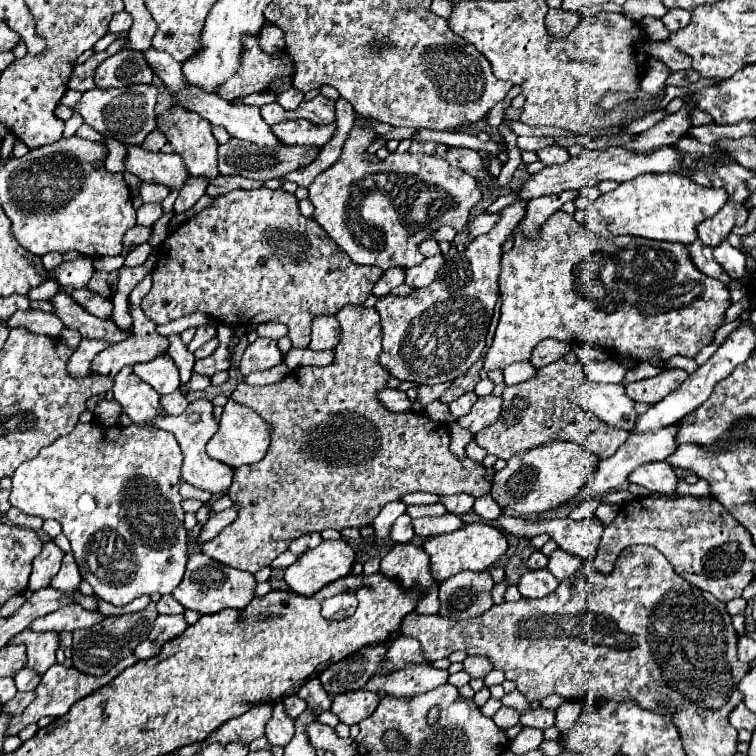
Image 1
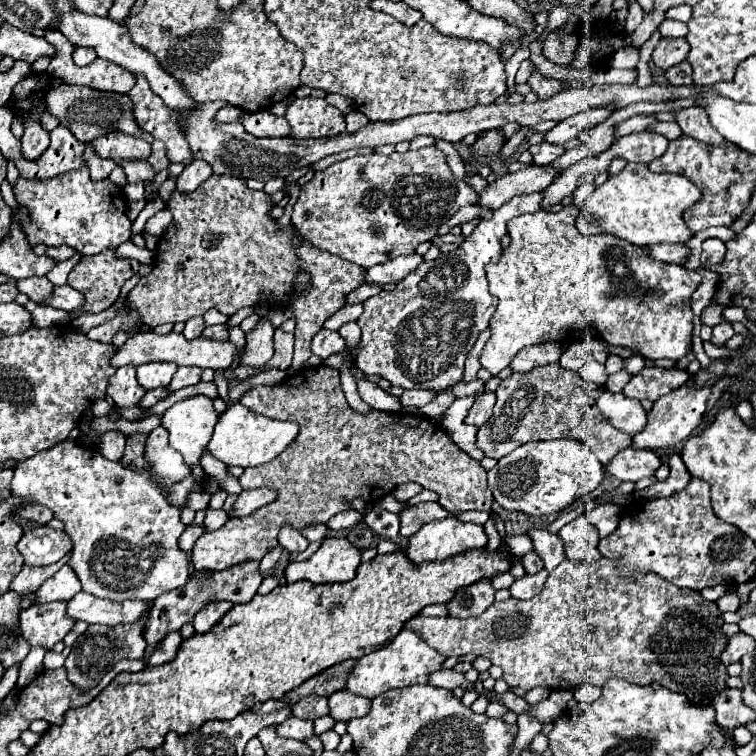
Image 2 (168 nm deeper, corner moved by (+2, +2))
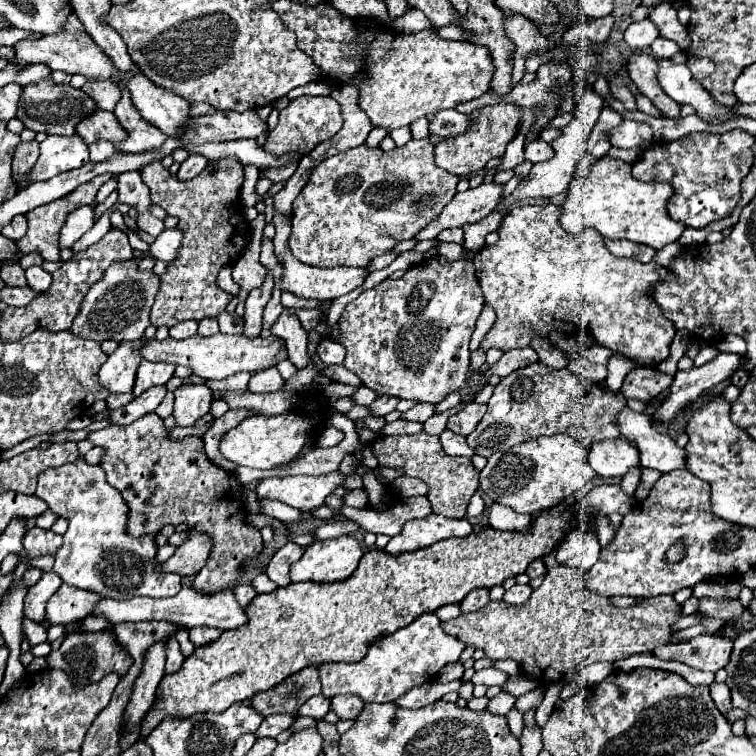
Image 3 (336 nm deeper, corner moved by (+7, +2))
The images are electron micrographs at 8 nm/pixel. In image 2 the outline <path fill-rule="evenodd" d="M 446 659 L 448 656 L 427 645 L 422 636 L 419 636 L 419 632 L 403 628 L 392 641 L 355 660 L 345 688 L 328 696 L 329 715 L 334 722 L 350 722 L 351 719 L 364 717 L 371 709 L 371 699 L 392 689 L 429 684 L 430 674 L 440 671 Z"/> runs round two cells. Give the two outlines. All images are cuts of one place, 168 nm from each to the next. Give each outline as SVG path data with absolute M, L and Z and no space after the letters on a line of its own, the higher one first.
M403 628L392 641L355 660L345 688L354 695L371 700L392 689L426 685L429 684L430 674L440 671L446 659L448 656L438 653L431 645L427 645L422 636L419 636L419 632Z
M346 688L328 696L330 717L335 721L350 722L364 717L371 709L371 700L350 693Z

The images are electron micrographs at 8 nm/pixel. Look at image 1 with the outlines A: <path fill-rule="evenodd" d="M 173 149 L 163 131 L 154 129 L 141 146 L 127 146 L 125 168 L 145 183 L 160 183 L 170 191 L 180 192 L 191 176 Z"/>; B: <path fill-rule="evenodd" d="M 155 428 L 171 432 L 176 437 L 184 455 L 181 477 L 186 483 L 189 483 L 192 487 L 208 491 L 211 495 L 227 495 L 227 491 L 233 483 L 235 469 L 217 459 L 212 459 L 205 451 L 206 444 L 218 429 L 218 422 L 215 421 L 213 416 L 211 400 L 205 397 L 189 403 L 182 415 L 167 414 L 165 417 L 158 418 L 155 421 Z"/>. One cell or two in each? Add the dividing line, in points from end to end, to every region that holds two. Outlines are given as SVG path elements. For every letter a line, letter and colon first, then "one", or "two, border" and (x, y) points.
A: two, border (142, 145), (144, 149), (151, 151), (172, 152)
B: one

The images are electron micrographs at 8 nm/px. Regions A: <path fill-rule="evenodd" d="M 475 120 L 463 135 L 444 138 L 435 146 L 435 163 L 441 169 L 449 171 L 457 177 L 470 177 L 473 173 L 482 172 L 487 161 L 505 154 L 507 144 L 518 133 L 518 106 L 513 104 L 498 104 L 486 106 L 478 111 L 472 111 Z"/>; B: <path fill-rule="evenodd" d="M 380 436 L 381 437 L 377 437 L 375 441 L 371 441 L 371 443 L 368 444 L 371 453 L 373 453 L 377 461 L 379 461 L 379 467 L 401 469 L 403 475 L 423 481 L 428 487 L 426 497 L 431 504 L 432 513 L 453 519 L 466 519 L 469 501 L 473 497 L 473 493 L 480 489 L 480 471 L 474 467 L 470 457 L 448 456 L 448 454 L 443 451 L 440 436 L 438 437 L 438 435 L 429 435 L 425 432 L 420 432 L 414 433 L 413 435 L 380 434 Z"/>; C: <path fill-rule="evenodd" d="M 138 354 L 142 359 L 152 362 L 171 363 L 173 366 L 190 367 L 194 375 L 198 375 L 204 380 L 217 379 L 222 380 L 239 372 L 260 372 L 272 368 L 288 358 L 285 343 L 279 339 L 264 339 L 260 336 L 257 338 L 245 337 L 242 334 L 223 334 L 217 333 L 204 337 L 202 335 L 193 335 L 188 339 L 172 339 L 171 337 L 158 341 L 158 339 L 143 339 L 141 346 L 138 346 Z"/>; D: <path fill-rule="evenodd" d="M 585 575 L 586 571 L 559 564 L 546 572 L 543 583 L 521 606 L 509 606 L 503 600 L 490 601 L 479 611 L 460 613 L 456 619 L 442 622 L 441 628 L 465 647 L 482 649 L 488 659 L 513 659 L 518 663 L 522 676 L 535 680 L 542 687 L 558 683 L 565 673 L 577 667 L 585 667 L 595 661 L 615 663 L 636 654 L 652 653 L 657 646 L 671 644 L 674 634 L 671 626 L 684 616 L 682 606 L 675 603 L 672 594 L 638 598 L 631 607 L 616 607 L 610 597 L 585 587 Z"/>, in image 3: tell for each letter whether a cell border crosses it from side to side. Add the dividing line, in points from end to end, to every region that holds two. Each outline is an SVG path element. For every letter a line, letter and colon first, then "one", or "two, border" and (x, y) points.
A: one
B: one
C: one
D: one

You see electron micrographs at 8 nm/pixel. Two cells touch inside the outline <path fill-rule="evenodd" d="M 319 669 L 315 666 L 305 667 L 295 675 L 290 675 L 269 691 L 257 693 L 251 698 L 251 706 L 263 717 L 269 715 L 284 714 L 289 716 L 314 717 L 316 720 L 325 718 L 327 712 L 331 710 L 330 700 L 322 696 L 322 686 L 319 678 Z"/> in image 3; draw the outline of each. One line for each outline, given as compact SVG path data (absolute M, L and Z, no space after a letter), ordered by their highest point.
M315 666L305 667L273 689L253 695L251 706L263 717L275 714L296 716L303 703L315 695L322 694L318 671Z
M322 694L315 695L311 699L303 703L298 709L298 716L302 717L314 717L316 720L325 718L327 712L331 710L330 700L328 697L322 696Z

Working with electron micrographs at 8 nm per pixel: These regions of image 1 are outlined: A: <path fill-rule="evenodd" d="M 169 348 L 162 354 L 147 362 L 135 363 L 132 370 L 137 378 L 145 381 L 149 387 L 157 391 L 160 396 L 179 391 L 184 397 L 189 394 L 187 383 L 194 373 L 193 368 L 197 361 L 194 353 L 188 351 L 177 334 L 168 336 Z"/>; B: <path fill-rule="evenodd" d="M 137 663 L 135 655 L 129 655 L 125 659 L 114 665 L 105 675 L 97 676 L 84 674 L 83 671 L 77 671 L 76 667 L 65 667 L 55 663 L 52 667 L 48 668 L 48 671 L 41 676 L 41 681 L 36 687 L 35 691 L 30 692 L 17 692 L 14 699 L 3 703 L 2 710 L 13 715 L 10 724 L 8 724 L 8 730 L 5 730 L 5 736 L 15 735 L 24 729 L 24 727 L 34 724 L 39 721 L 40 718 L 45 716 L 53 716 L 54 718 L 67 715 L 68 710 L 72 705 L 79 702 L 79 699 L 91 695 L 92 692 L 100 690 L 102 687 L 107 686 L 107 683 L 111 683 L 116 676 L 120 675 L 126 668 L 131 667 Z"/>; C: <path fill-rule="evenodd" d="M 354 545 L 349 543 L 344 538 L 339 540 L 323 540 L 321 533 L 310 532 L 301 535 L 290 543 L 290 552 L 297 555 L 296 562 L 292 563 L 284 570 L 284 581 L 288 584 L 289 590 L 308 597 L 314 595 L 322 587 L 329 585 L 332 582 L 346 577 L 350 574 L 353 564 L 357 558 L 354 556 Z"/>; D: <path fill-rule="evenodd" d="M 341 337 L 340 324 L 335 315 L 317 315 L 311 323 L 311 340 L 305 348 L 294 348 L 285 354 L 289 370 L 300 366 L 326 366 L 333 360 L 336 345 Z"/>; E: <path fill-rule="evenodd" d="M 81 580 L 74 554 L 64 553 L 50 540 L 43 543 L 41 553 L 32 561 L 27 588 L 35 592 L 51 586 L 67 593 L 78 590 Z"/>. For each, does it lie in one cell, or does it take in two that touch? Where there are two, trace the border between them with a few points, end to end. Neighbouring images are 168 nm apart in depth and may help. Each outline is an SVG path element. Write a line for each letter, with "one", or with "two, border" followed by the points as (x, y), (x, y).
A: two, border (165, 353), (177, 367), (180, 388)
B: two, border (35, 689), (35, 697), (21, 712), (13, 716)
C: two, border (323, 540), (310, 549), (298, 556)
D: two, border (307, 347), (314, 350), (332, 350)
E: two, border (65, 553), (59, 570), (52, 577), (51, 585)

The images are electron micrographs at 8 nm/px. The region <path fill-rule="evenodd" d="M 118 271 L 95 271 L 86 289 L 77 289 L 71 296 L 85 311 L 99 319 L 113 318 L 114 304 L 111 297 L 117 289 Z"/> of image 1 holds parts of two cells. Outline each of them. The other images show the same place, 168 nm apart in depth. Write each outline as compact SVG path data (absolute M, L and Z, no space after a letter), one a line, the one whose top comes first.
M95 271L92 280L88 283L88 290L94 291L104 298L114 296L117 289L118 271L108 273L106 271Z
M86 289L74 290L71 294L76 303L84 307L85 311L96 315L99 319L113 318L114 304L111 298L104 298L103 295L94 293L94 291Z

